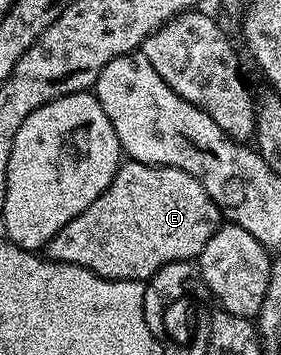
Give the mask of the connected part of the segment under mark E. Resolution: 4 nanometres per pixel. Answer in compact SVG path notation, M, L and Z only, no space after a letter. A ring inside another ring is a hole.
M123 160L112 183L44 246L49 260L79 265L110 281L149 282L173 261L193 262L223 220L222 210L188 171Z

